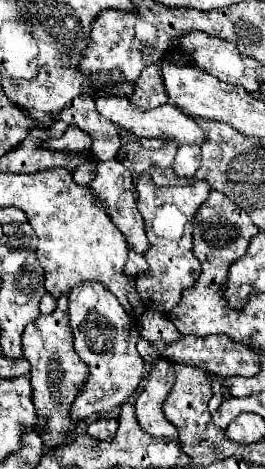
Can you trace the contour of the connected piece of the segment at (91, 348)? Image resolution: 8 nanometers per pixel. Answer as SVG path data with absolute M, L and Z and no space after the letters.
M83 282L83 286L71 288L71 292L69 292L69 324L73 330L75 352L89 368L87 382L83 382L83 388L79 390L79 394L71 406L71 414L69 414L71 424L81 424L95 414L111 412L115 406L121 406L139 386L141 378L145 376L145 368L143 368L143 360L135 348L135 344L139 340L137 326L131 322L131 318L127 318L127 312L123 310L123 306L119 306L119 300L115 298L115 294L111 294L101 282Z

